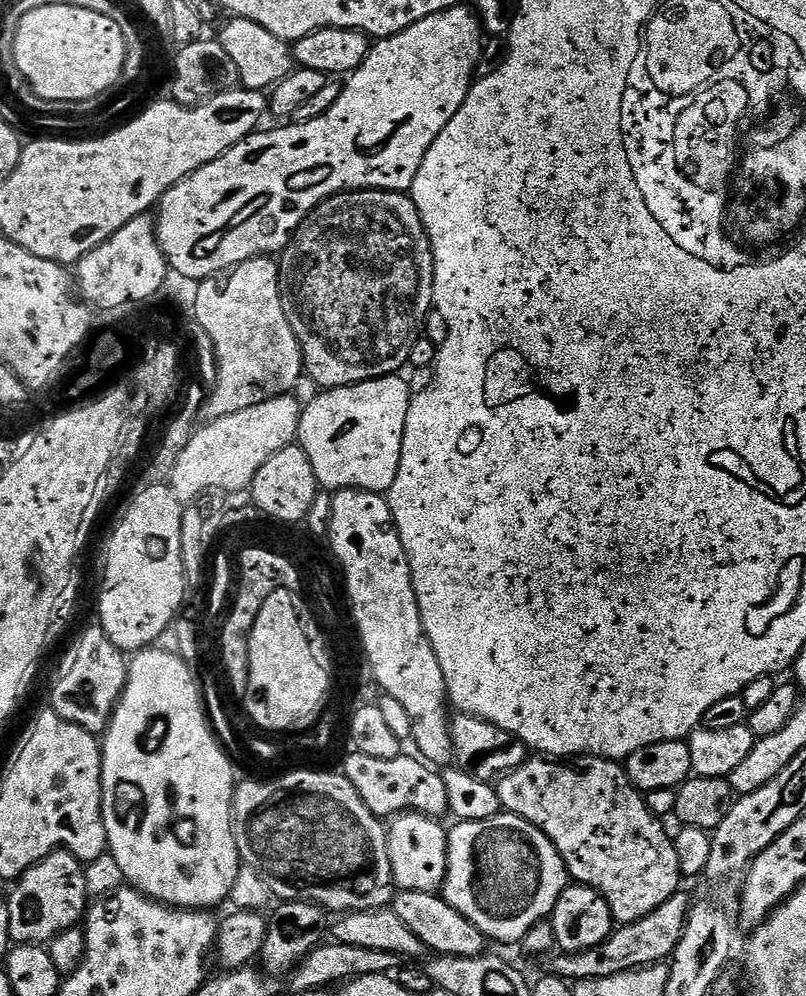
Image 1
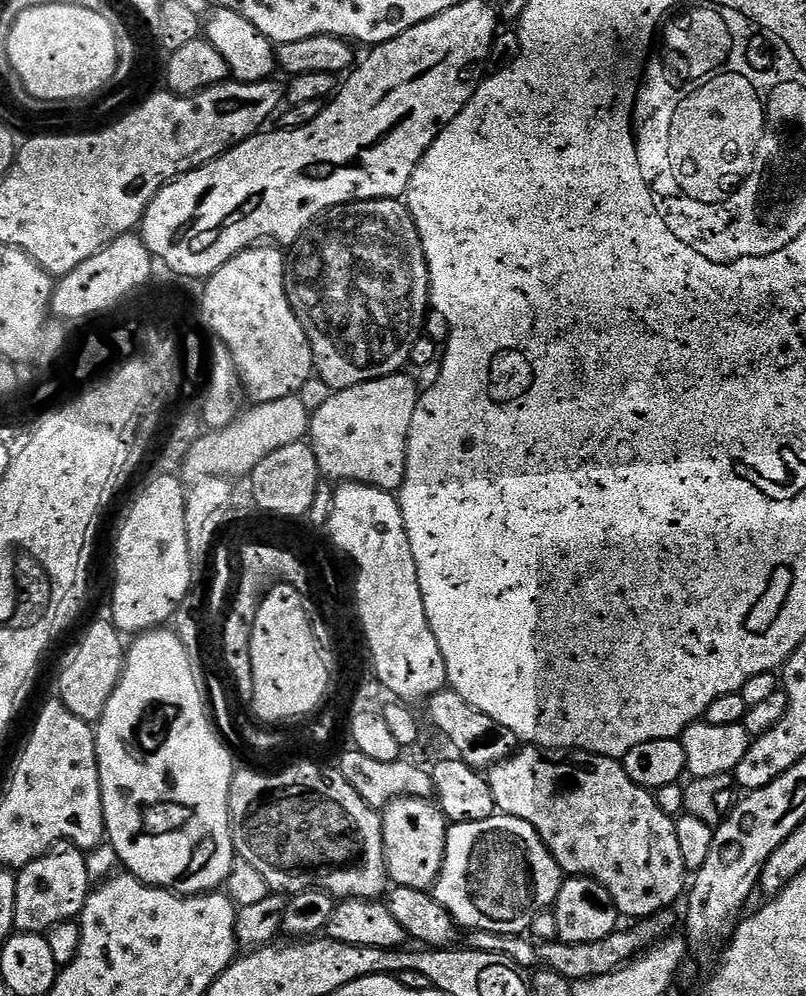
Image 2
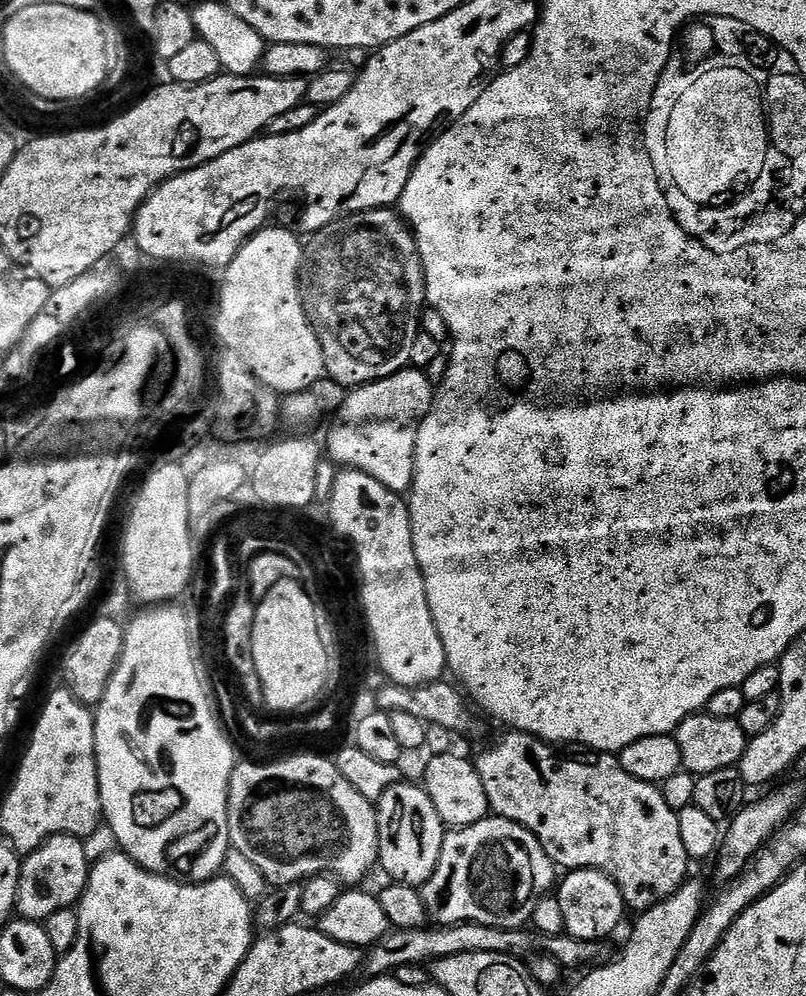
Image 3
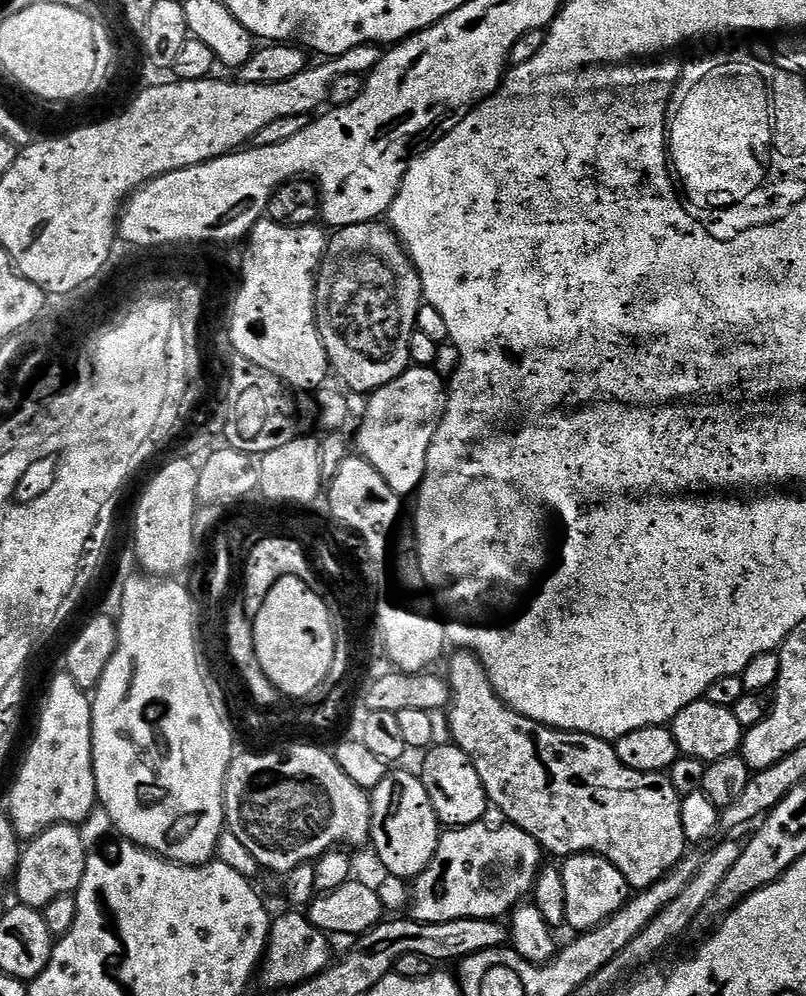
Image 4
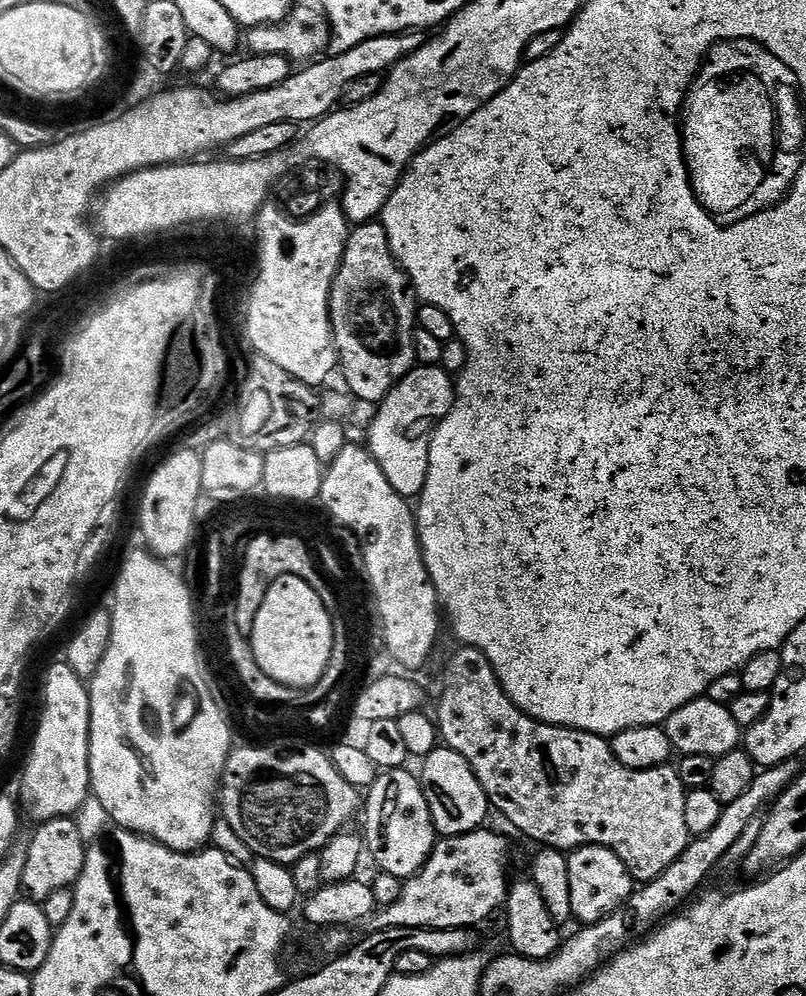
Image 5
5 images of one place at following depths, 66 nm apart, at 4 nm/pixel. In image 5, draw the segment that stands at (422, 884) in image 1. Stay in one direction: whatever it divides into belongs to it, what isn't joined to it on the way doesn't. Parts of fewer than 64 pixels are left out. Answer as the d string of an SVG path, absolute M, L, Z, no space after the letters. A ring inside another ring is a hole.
M407 767L381 771L372 787L367 789L362 804L362 835L367 855L376 859L380 872L389 872L401 878L415 876L438 843L438 833L426 802L426 794L417 773L408 771Z

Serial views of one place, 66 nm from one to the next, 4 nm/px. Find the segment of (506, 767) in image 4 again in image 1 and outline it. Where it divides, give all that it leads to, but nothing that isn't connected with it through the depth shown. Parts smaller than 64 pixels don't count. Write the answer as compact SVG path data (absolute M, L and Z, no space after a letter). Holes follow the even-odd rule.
M600 756L529 758L513 772L500 777L495 790L505 813L522 817L550 838L568 867L569 877L604 898L617 925L633 924L646 918L646 914L658 910L662 902L681 891L682 877L673 837L664 829L665 821L649 810L640 789L630 782L623 763L603 760Z

